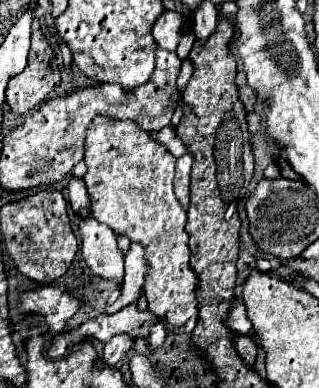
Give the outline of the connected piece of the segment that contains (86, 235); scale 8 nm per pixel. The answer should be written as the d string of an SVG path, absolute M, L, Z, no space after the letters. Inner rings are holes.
M93 213L79 217L79 235L83 259L91 271L99 277L111 279L115 283L123 281L123 255L115 243L115 231L97 223Z

